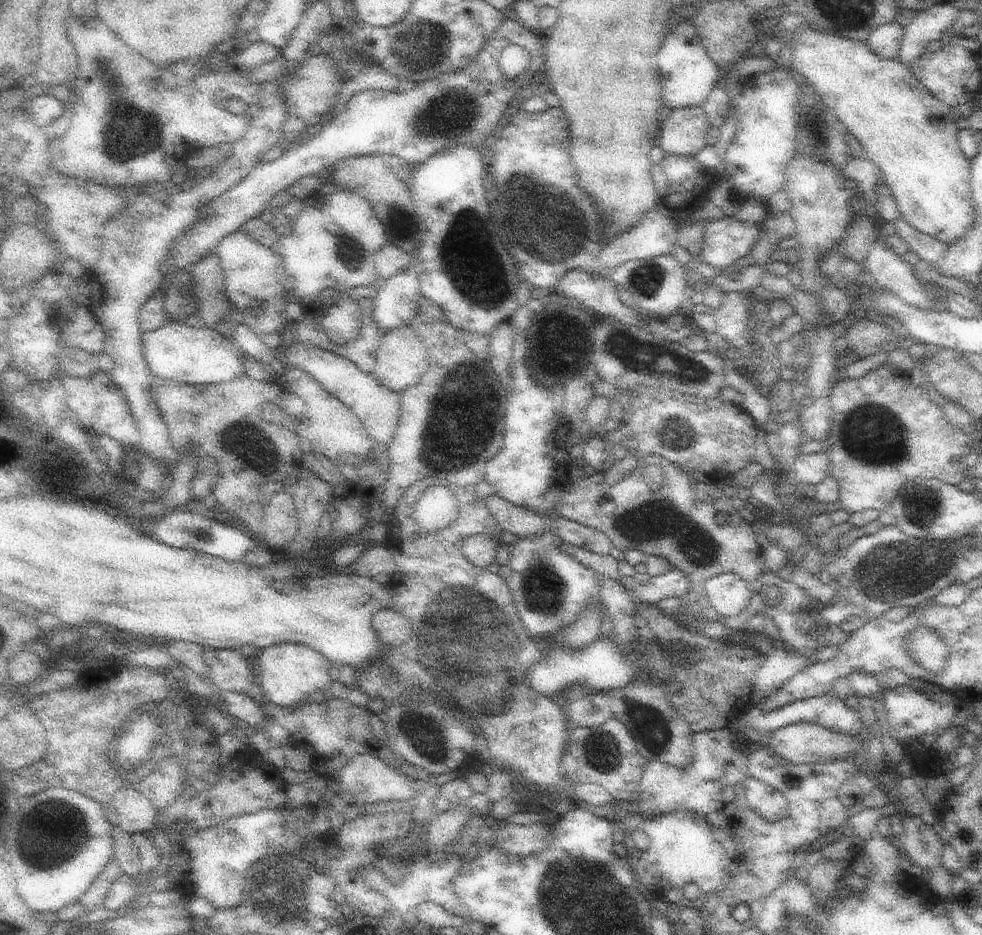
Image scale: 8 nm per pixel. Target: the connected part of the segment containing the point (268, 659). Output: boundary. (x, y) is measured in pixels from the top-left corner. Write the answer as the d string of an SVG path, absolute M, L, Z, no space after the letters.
M292 642L259 650L255 661L255 674L264 694L272 704L283 707L300 704L314 692L324 692L332 684L329 670L330 662L318 650Z

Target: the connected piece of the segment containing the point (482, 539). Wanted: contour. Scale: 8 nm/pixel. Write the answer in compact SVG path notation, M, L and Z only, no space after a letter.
M508 531L500 532L498 538L492 534L478 534L469 536L464 542L462 552L474 566L486 568L496 560L496 553L502 545L512 545L518 542L519 536Z

